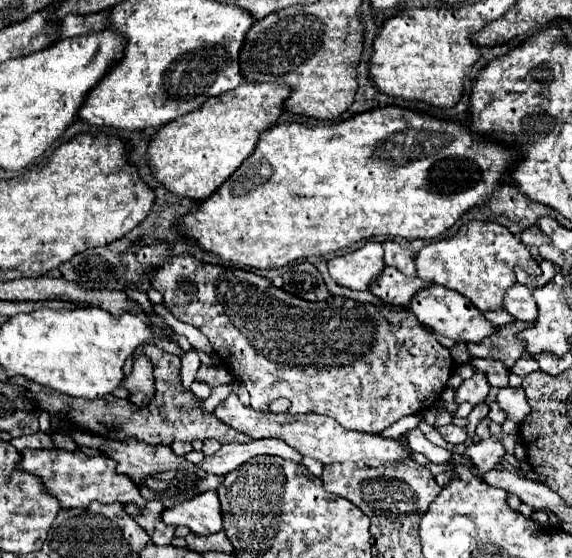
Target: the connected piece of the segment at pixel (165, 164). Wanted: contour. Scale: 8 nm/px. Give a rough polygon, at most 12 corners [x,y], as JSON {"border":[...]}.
{"border":[[243,82],[163,126],[149,164],[209,198],[285,112],[287,84]]}

